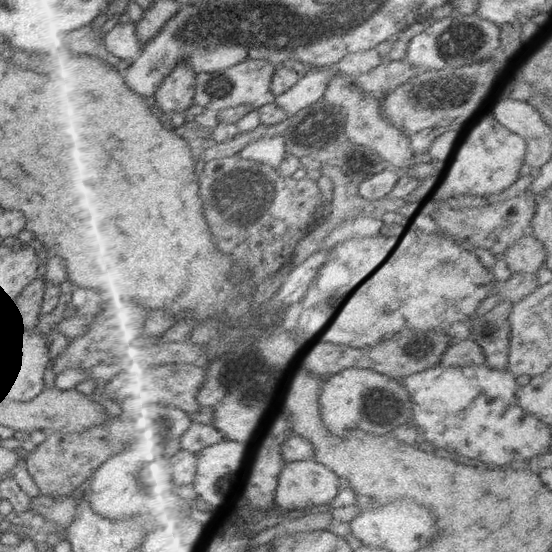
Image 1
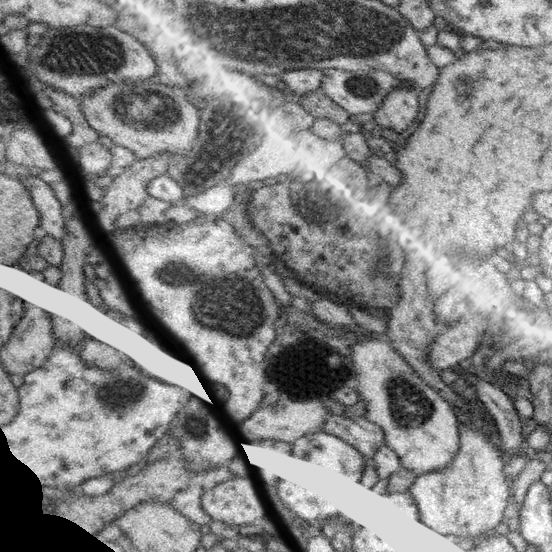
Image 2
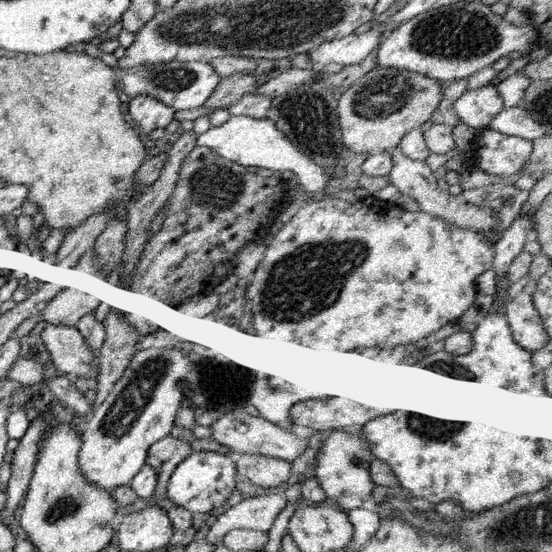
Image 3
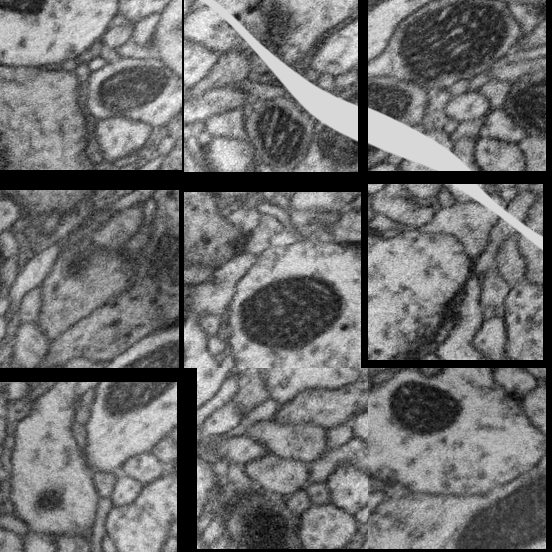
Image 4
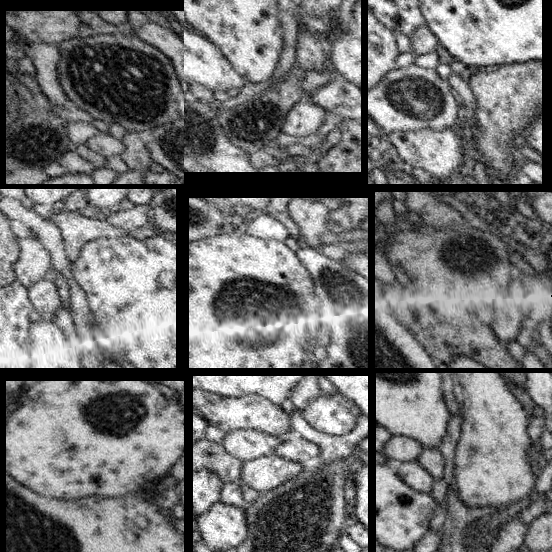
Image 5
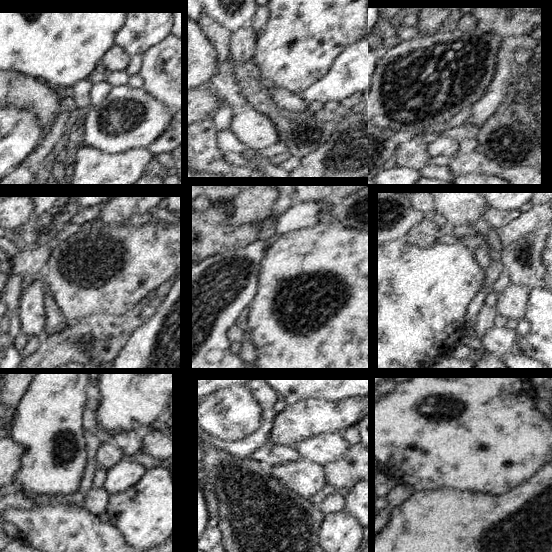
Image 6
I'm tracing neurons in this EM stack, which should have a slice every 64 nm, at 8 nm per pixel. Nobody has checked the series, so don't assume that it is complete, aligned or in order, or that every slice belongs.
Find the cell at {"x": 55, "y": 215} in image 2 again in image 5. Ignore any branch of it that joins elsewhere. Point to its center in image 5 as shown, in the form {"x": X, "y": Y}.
{"x": 73, "y": 437}

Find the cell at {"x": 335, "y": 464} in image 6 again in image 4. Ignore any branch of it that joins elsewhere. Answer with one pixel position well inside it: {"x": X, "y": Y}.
{"x": 357, "y": 452}

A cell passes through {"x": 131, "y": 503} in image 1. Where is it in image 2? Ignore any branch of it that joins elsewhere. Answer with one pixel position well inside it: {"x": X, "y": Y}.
{"x": 420, "y": 427}

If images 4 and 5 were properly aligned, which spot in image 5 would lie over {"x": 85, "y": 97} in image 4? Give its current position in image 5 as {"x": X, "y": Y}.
{"x": 452, "y": 98}

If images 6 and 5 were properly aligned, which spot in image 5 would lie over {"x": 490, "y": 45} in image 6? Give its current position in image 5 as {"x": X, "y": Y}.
{"x": 63, "y": 48}

